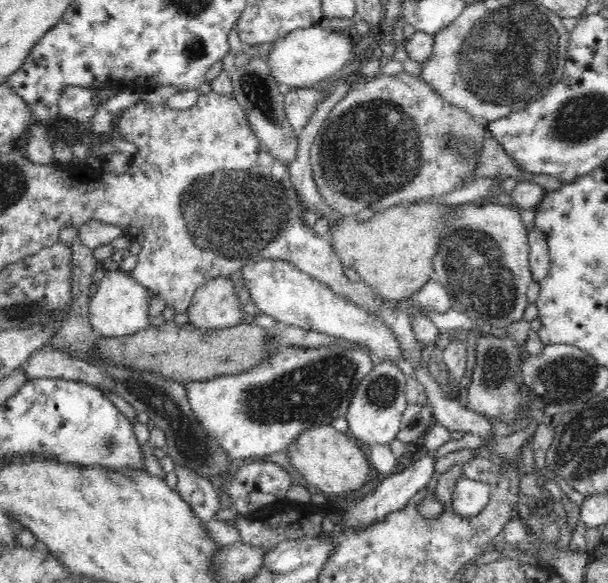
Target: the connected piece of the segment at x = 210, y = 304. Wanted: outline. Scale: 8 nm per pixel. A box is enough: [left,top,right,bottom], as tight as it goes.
[186,277,242,329]

